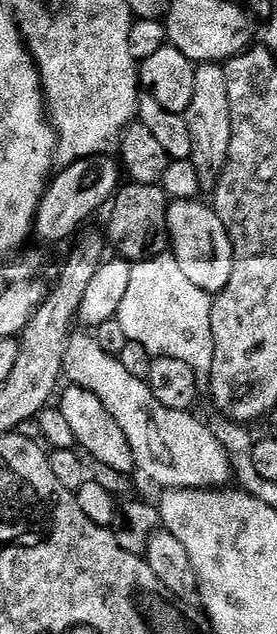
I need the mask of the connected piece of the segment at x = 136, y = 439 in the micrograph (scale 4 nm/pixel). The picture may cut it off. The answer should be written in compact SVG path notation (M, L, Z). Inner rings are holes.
M74 333L64 356L62 373L67 384L88 389L104 401L104 409L116 417L128 445L132 445L134 466L162 489L205 487L222 489L232 479L230 456L220 445L217 434L210 431L190 411L164 409L152 394L145 379L137 379L124 369L119 356L104 353L93 334Z

